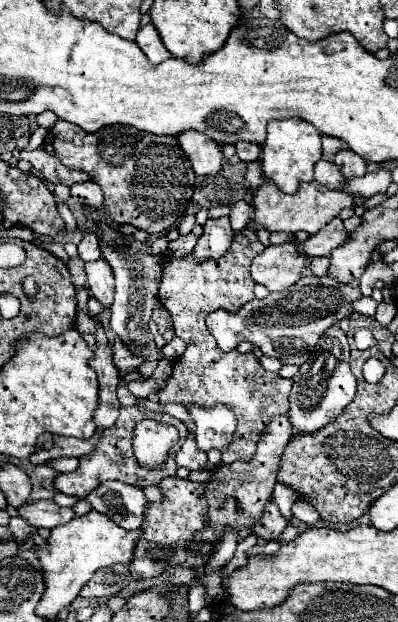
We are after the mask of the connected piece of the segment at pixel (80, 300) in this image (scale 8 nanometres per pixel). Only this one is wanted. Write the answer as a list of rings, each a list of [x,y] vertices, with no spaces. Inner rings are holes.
[[[77,288],[77,309],[82,310],[90,315],[96,322],[99,322],[99,317],[89,311],[87,307],[90,293],[85,288]]]

